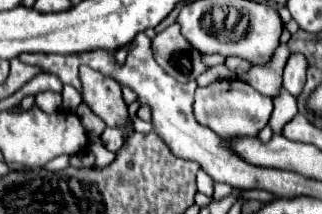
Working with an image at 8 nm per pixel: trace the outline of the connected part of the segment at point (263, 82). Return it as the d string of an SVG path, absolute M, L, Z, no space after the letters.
M281 43L273 55L273 61L263 67L251 67L247 77L239 77L251 87L255 87L259 93L267 97L275 97L281 89L281 73L285 67L285 61L289 57L289 45Z

